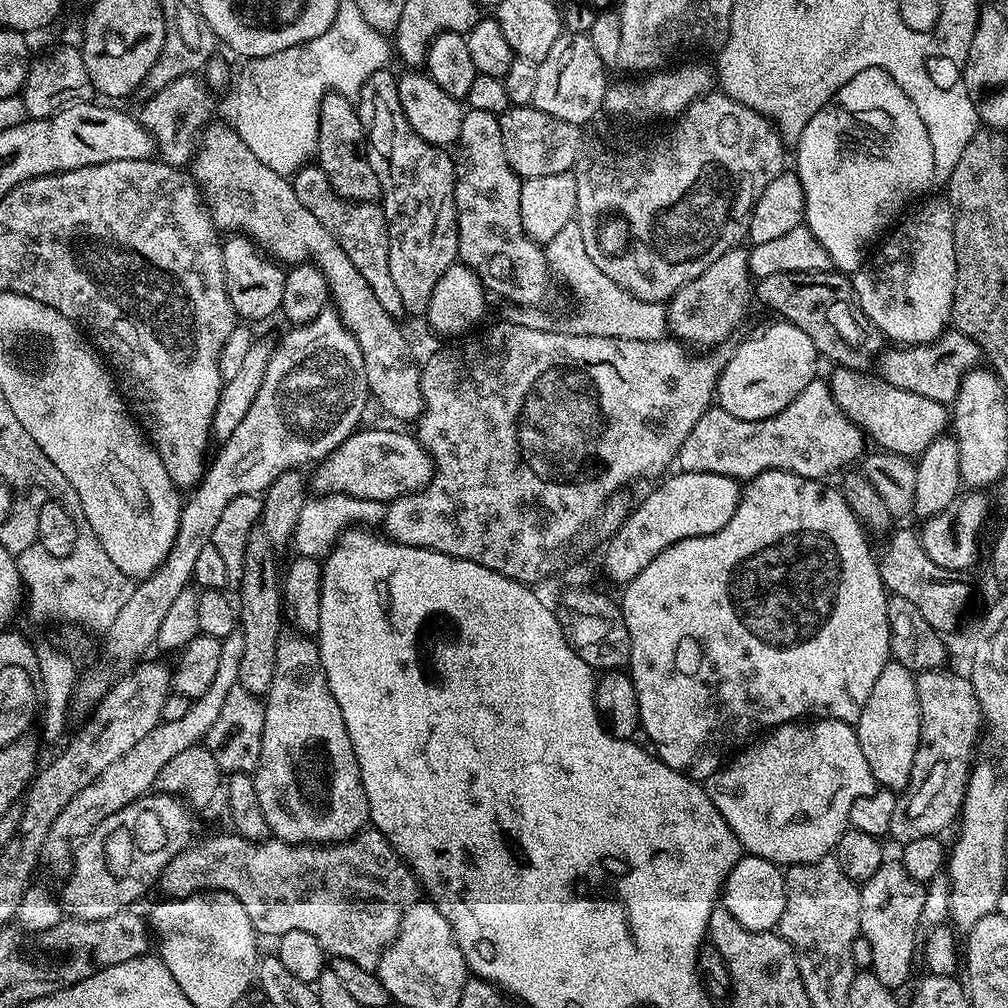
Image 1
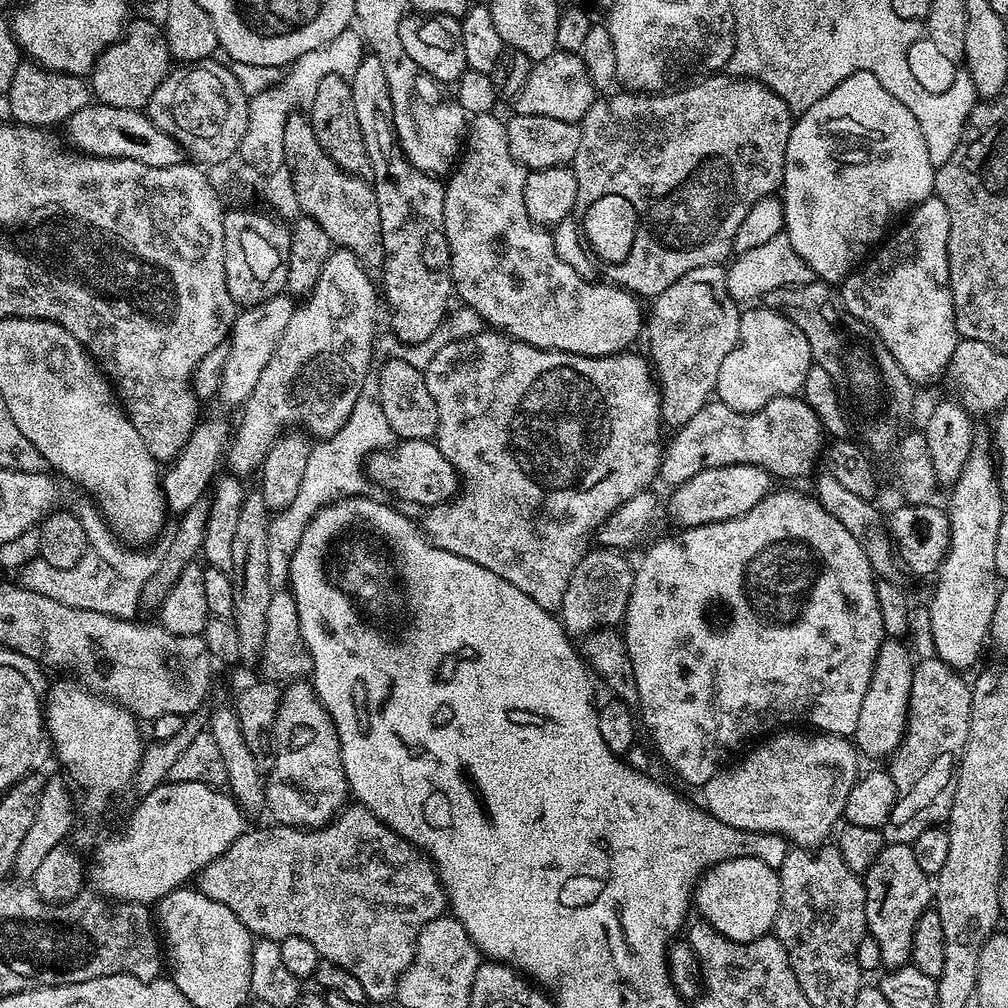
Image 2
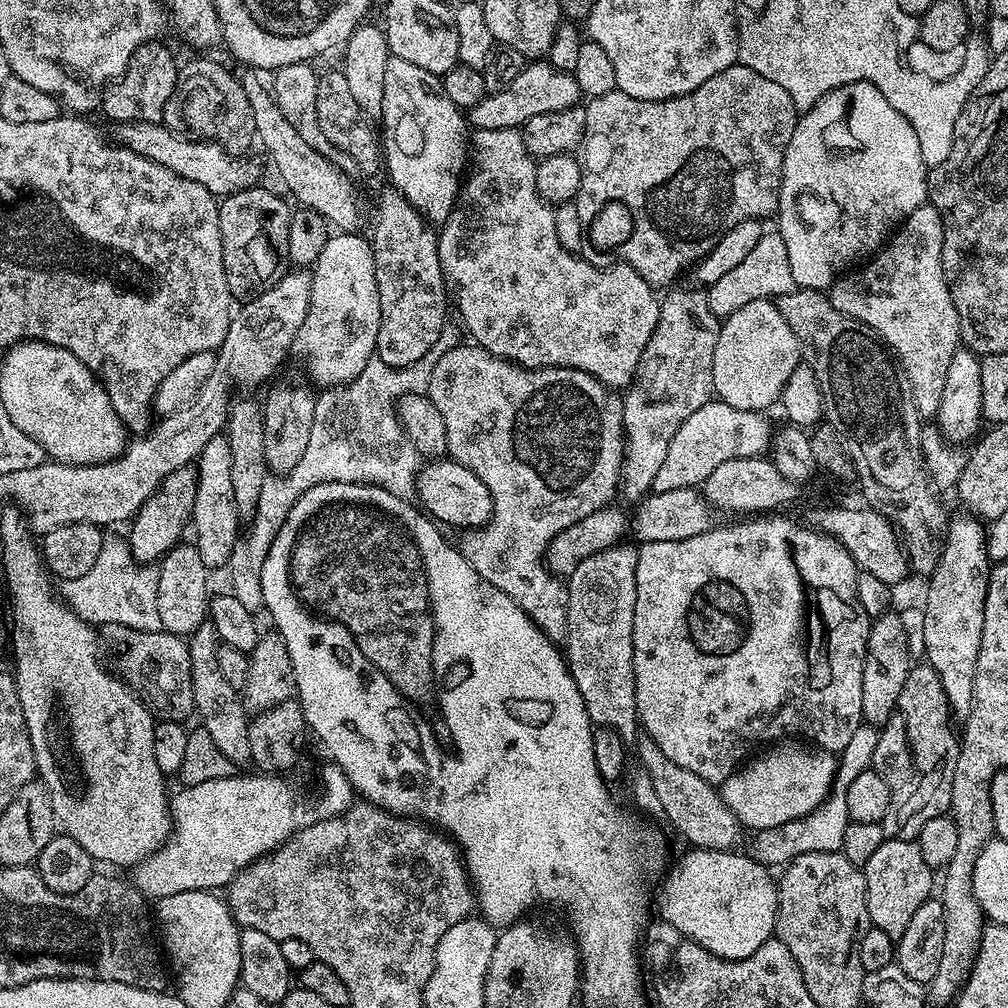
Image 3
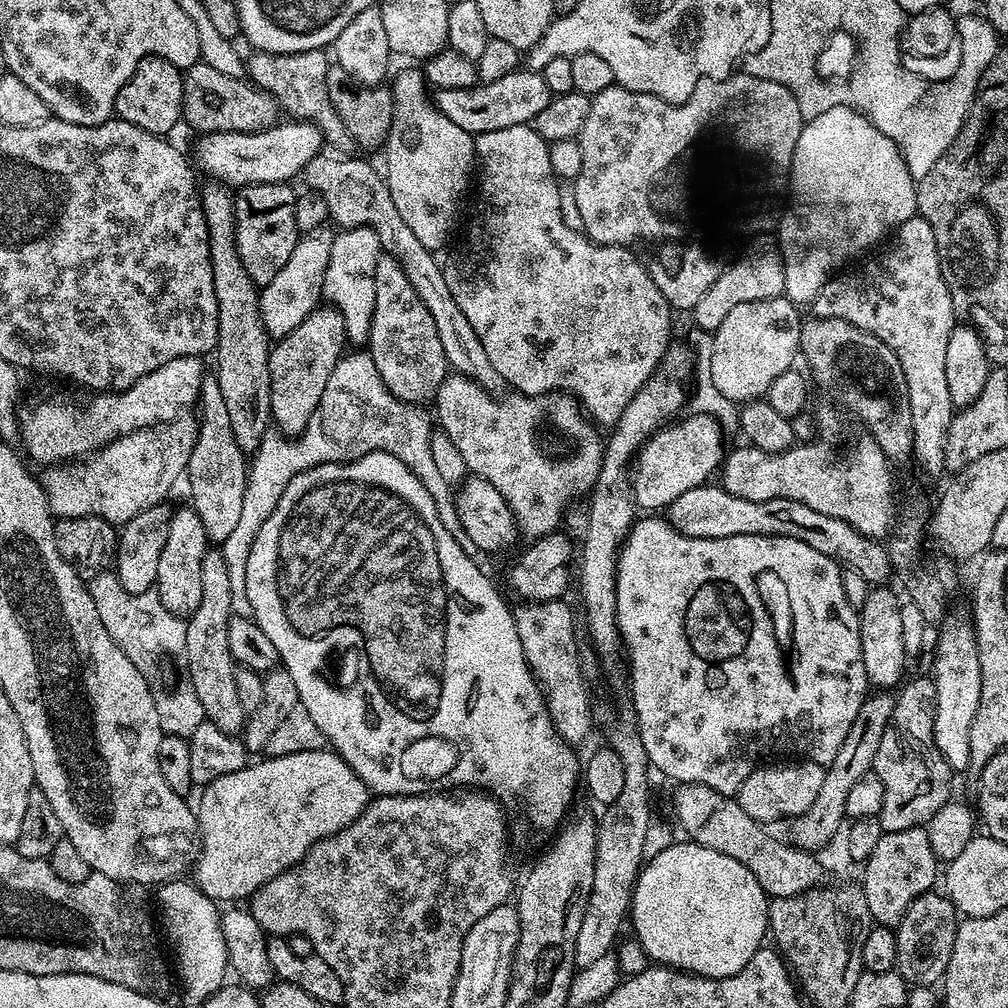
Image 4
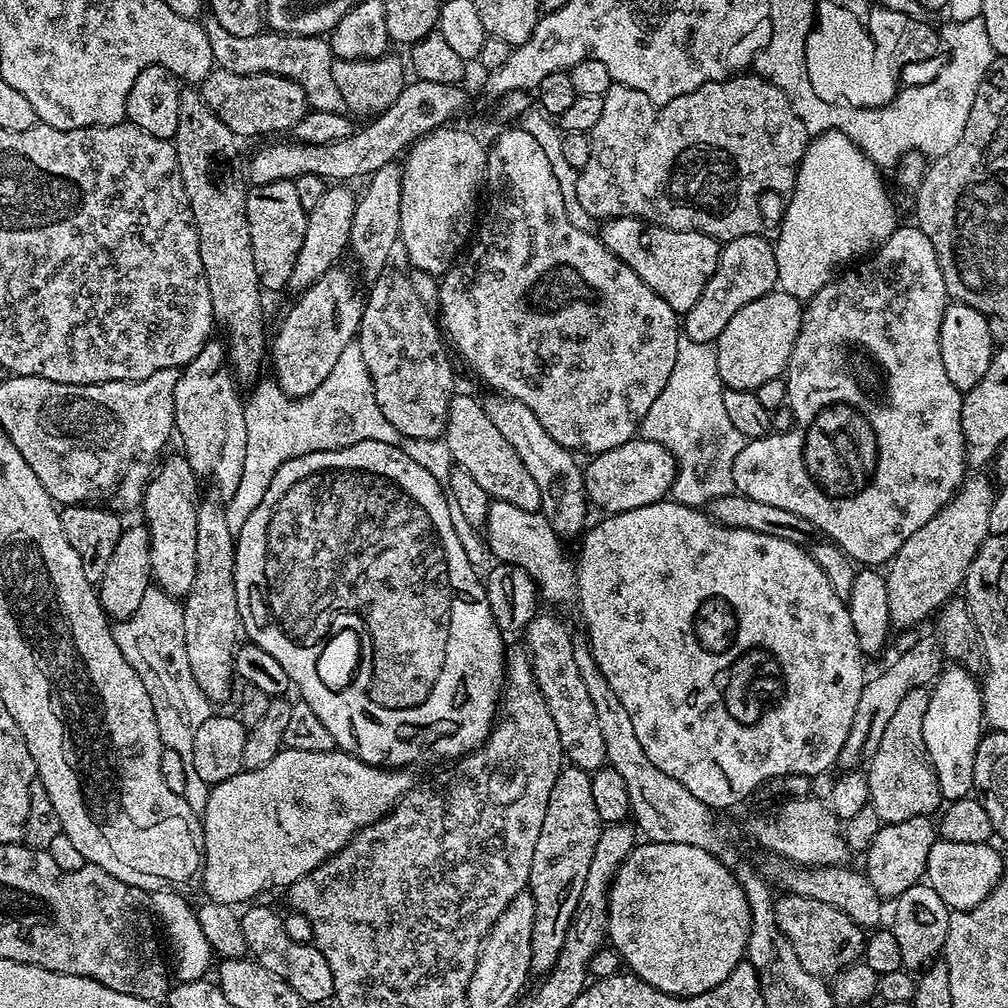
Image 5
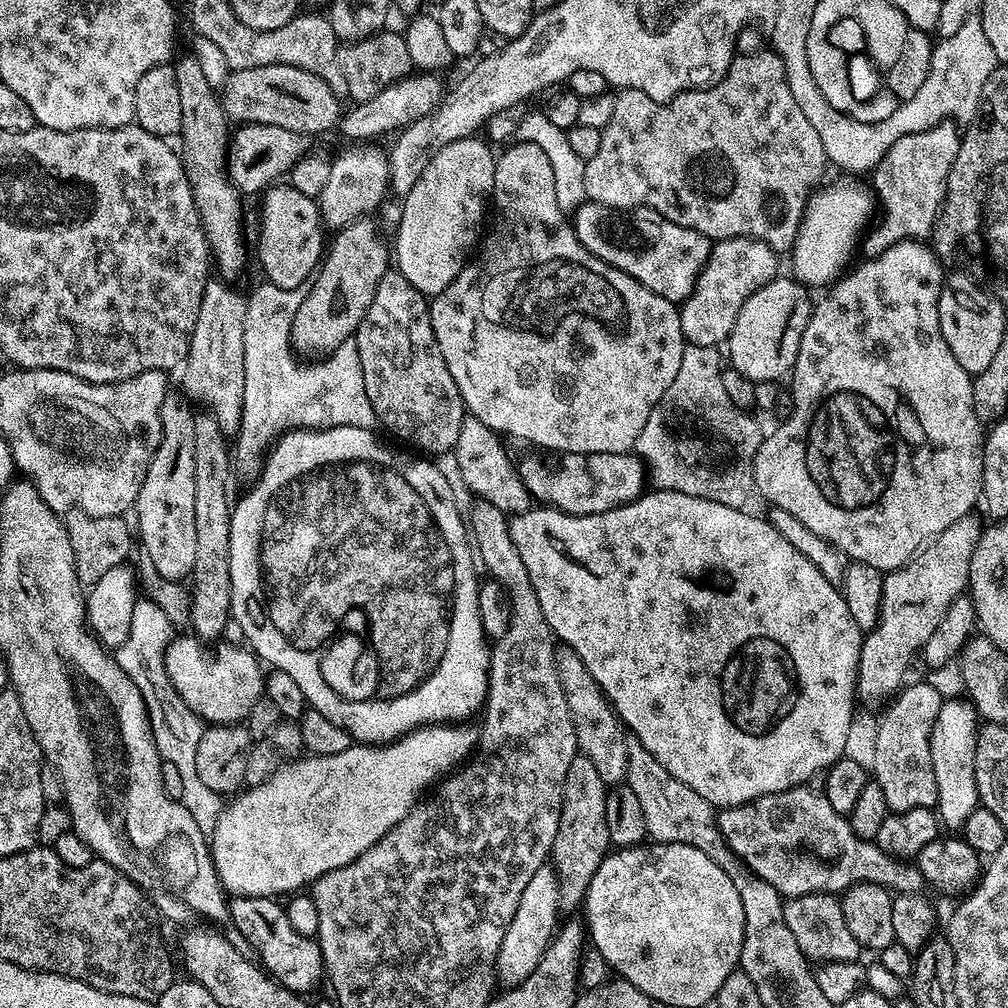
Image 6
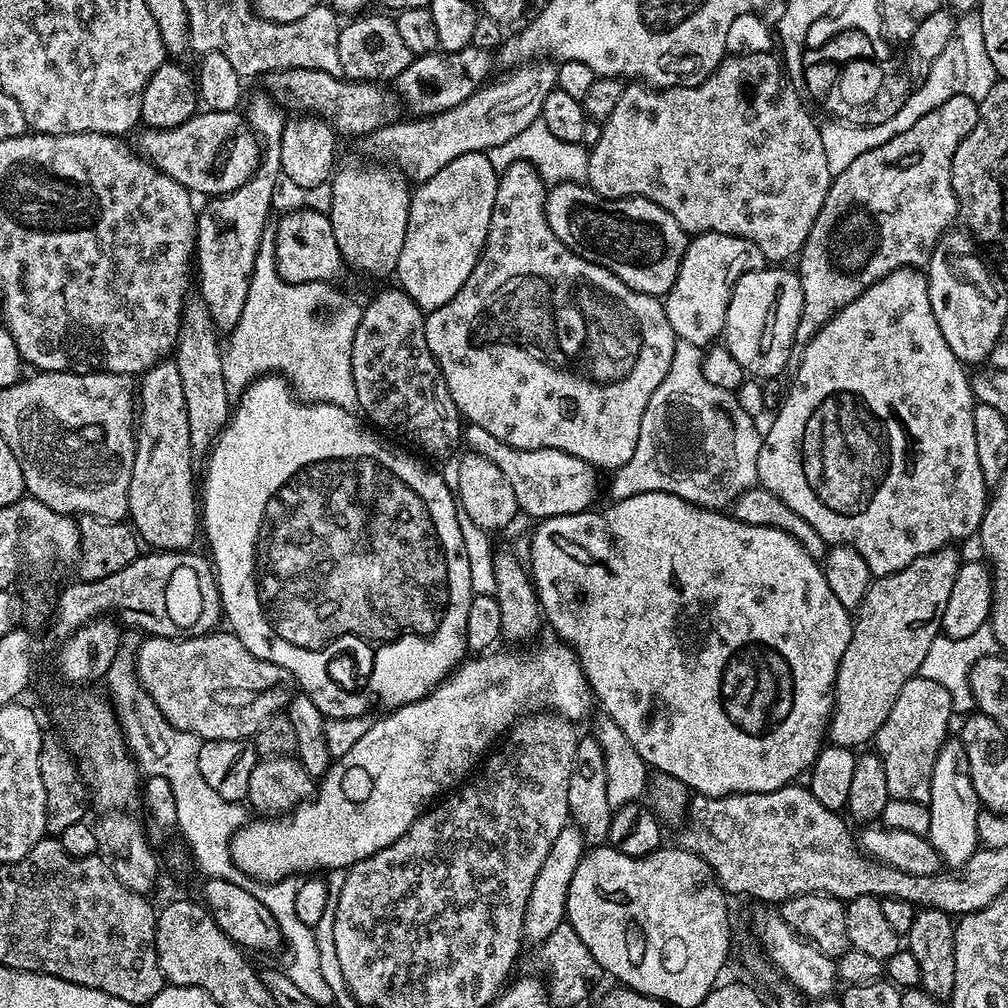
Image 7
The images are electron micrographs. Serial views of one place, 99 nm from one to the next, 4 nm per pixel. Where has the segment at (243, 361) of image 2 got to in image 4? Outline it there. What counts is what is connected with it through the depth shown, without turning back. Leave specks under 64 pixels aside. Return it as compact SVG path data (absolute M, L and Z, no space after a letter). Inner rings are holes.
M327 227L305 233L296 241L296 248L290 253L286 266L270 278L270 282L259 289L260 317L269 337L279 338L290 334L294 326L298 326L308 317L324 294L326 266L330 262L330 248L333 233ZM181 414L168 424L158 424L155 428L138 428L135 432L117 438L107 448L101 448L91 458L83 462L72 462L67 466L52 466L47 469L50 474L50 482L54 486L50 490L60 490L60 498L64 498L66 506L66 518L102 518L114 526L123 526L130 522L142 510L167 501L168 491L176 484L176 479L183 477L188 471L190 454L194 450L196 441L196 429L198 420L195 415Z

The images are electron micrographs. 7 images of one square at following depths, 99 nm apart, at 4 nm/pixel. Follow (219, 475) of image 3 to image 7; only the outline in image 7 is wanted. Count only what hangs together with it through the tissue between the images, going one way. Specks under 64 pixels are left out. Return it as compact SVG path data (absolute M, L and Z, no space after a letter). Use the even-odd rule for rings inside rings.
M257 90L252 97L246 100L246 107L242 115L248 121L257 140L260 141L260 161L254 170L254 174L238 190L234 190L225 196L213 196L207 201L205 208L199 209L196 217L196 258L195 267L198 271L198 284L200 280L199 297L204 299L206 306L210 306L210 314L214 318L217 329L231 330L242 318L242 306L246 306L246 294L250 290L250 282L254 274L254 264L258 258L258 250L262 238L266 235L264 228L268 224L268 215L272 212L272 199L276 196L276 187L282 184L280 171L280 159L282 158L282 130L286 123L286 109L280 103L269 96L263 90Z

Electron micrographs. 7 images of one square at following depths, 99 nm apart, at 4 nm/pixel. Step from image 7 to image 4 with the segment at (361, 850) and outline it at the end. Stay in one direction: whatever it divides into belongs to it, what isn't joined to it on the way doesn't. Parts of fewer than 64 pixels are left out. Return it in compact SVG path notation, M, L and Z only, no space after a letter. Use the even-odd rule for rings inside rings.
M331 750L286 754L284 757L269 756L260 759L262 760L257 764L249 763L242 770L234 770L234 774L222 774L222 778L203 785L201 792L204 793L200 796L200 805L197 803L194 808L200 825L200 846L194 865L194 873L196 872L194 884L195 887L202 889L209 898L217 902L223 902L223 900L240 902L243 896L244 899L251 897L252 893L257 892L267 880L274 878L285 868L293 868L319 840L338 830L348 828L350 822L354 822L362 814L362 810L368 805L370 799L368 787L362 782L362 778L358 778L358 774L354 774L352 767Z

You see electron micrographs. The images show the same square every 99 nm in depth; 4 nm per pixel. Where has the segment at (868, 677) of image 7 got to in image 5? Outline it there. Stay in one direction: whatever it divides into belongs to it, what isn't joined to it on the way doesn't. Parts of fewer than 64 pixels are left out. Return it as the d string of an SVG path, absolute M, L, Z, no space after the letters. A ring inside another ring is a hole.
M972 474L961 484L952 501L926 526L914 530L896 551L886 568L890 594L890 618L899 628L912 628L931 617L947 600L961 591L968 567L990 533L990 506L996 497L996 488L984 474Z

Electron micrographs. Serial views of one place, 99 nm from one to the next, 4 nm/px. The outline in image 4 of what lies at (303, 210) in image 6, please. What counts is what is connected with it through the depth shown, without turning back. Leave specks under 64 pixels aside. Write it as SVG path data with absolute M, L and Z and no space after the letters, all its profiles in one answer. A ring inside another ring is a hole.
M285 182L282 184L245 184L235 193L234 214L236 215L236 249L238 258L250 274L250 278L258 286L266 285L282 266L286 266L286 261L290 258L290 253L296 248L298 239L298 229L294 218L294 206L296 205L297 193L292 192L293 185Z

